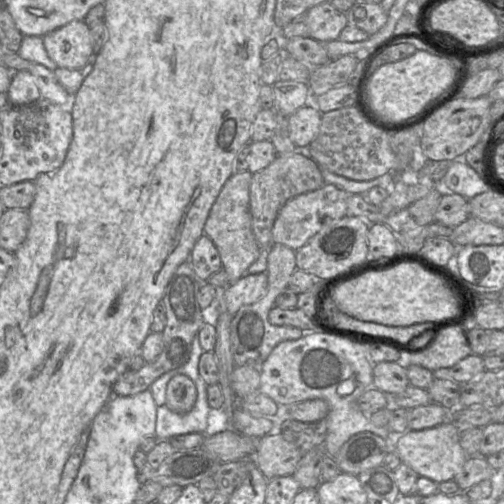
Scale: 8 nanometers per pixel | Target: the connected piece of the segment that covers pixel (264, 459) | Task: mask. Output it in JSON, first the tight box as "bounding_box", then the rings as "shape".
{"bounding_box":[251,431,303,481],"shape":[[[274,431],[257,441],[257,449],[251,457],[264,477],[269,481],[276,477],[293,475],[303,452]]]}

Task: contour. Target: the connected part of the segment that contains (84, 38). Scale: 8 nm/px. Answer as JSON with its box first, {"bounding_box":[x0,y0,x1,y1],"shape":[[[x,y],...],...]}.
{"bounding_box":[43,20,94,69],"shape":[[[74,20],[43,37],[49,58],[58,67],[80,69],[94,57],[90,28],[84,20]]]}

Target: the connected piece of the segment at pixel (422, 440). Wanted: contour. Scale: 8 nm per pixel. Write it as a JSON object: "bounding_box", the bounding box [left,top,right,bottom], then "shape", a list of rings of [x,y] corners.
{"bounding_box":[396,420,468,484],"shape":[[[448,420],[433,428],[423,430],[408,430],[396,443],[396,454],[402,463],[409,466],[419,476],[426,477],[439,484],[454,480],[462,472],[468,459],[460,445],[460,428]]]}

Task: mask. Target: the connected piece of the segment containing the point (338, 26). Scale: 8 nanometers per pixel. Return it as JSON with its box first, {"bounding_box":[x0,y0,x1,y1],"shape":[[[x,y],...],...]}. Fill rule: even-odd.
{"bounding_box":[306,2,348,43],"shape":[[[330,2],[310,8],[306,15],[309,37],[321,43],[339,40],[340,33],[348,25],[347,12],[336,9]]]}

